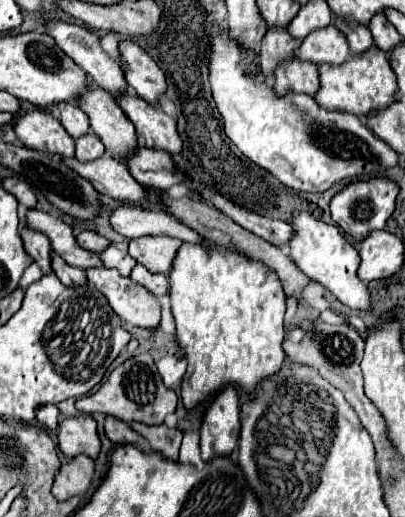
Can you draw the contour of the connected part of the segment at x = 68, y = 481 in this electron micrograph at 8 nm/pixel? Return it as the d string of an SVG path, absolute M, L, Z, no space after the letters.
M86 455L70 459L66 465L60 467L54 479L52 495L58 501L68 501L74 495L86 493L94 475L94 461Z

